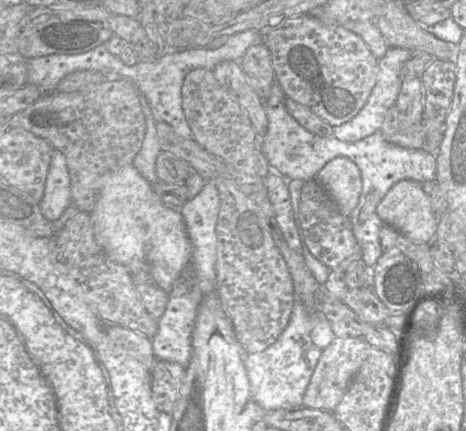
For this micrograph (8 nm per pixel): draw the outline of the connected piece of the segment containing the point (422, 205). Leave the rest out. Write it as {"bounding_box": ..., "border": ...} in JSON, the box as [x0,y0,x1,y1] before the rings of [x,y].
{"bounding_box":[376,179,438,243],"border":[[[404,179],[394,184],[377,205],[376,213],[380,219],[407,238],[431,243],[436,235],[438,218],[434,215],[429,195],[417,181]]]}

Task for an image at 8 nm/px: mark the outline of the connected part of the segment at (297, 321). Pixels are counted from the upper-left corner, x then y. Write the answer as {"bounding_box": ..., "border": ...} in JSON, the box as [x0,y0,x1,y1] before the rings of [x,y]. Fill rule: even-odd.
{"bounding_box":[244,298,323,410],"border":[[[295,298],[290,320],[278,339],[261,352],[244,354],[251,394],[260,407],[285,410],[303,407],[306,387],[323,350],[311,340],[311,331],[320,318],[318,309],[308,309]]]}

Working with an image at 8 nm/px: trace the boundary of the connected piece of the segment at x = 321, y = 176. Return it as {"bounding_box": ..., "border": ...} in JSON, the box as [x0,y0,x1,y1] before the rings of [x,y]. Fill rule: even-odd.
{"bounding_box":[316,157,361,217],"border":[[[335,157],[318,172],[316,180],[334,200],[344,216],[349,217],[361,193],[361,175],[356,164],[346,157]]]}

